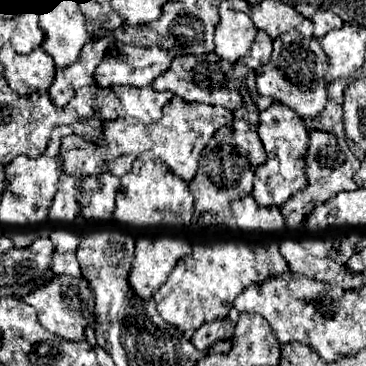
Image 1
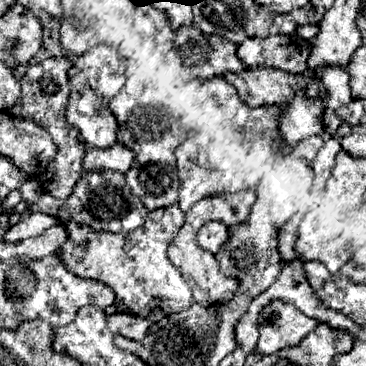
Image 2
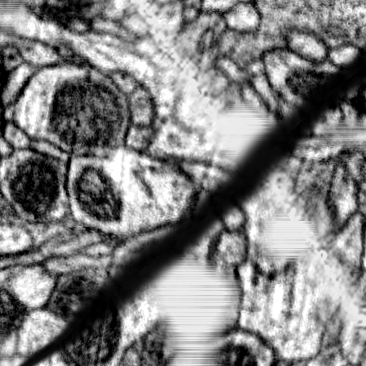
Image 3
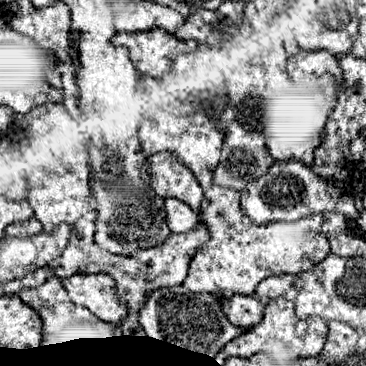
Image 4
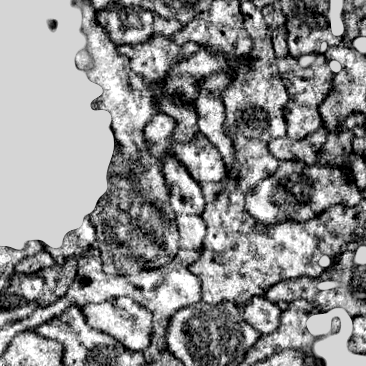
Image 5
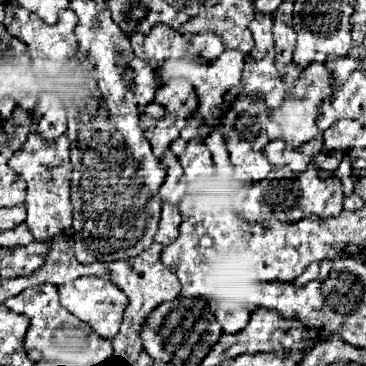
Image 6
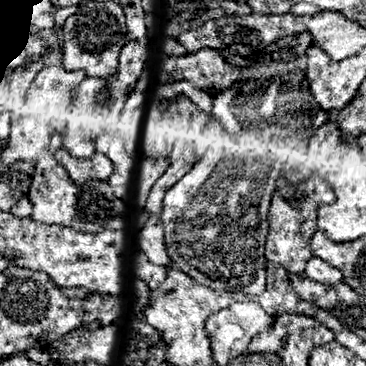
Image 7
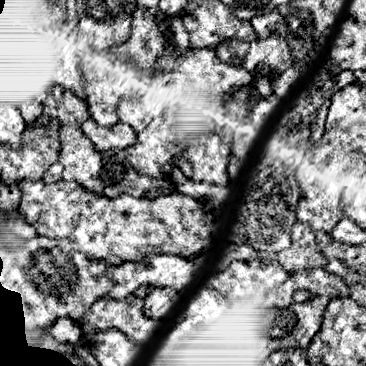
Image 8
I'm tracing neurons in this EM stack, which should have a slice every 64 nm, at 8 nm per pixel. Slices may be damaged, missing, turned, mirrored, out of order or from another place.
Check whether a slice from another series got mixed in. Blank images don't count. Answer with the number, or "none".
3

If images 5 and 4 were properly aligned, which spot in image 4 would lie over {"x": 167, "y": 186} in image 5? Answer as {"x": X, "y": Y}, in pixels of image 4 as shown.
{"x": 164, "y": 169}

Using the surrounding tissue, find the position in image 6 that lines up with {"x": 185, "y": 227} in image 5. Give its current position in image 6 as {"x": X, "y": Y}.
{"x": 166, "y": 219}

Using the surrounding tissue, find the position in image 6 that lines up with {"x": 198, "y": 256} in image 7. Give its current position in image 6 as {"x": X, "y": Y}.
{"x": 129, "y": 233}

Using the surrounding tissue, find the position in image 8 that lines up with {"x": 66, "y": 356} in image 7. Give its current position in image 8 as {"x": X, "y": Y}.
{"x": 94, "y": 330}

